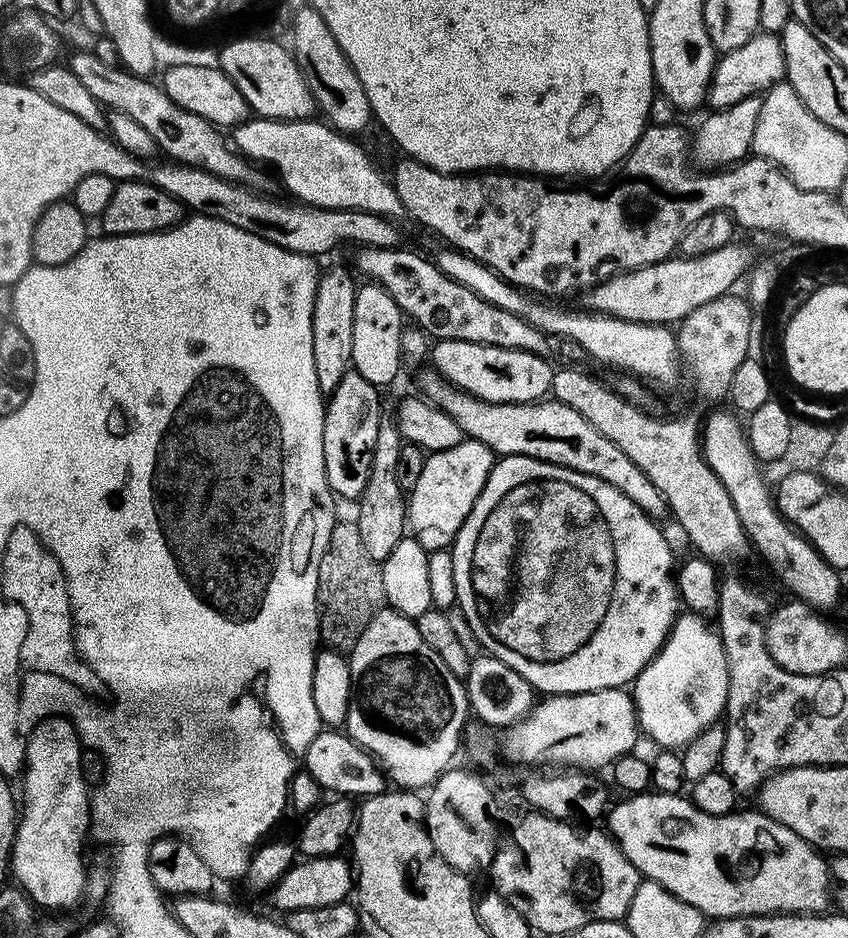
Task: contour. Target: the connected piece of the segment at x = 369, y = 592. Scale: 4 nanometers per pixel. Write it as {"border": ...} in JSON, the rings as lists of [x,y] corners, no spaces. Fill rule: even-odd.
{"border":[[[339,521],[331,532],[328,550],[318,572],[321,637],[331,649],[350,652],[373,618],[385,609],[387,600],[381,570],[381,563],[367,553],[359,527],[355,523]]]}

